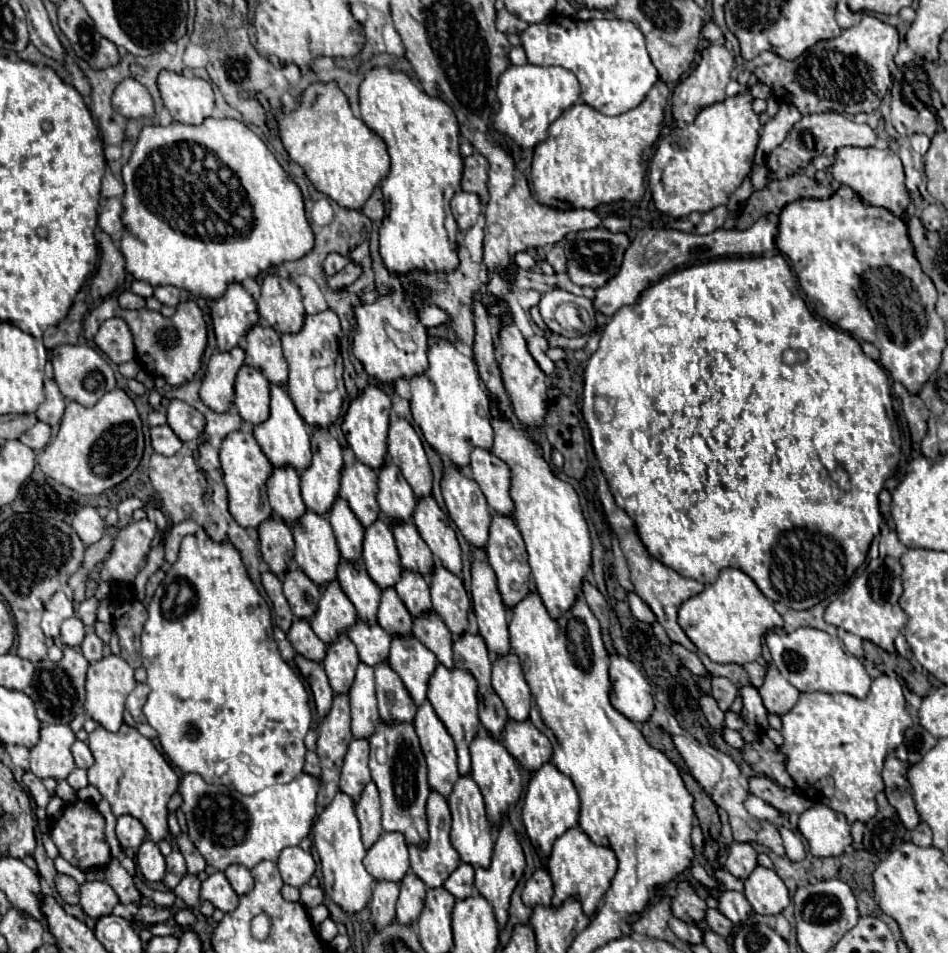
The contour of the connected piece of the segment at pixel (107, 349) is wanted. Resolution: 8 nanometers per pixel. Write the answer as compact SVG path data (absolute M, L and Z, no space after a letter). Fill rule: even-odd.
M108 319L100 325L94 343L102 349L116 365L134 359L134 343L130 329L124 319Z

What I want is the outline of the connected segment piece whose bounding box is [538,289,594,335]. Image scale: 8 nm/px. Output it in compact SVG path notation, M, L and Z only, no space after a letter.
M552 289L552 291L544 293L542 299L540 299L540 303L538 303L540 315L542 315L544 323L548 325L548 329L550 329L552 333L568 335L568 333L556 323L556 319L554 319L556 307L558 307L560 303L568 303L568 301L570 301L570 303L576 303L576 305L580 305L580 307L584 307L584 309L588 309L588 313L594 315L594 305L592 305L590 299L586 299L586 297L576 297L576 295L568 293L568 291L562 291L562 289Z

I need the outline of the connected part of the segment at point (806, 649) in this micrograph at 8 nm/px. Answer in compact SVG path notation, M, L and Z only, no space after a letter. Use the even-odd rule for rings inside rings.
M800 627L792 633L778 635L770 631L766 635L766 645L770 649L776 669L788 679L798 691L824 691L824 693L848 693L864 699L870 691L872 679L868 677L864 665L850 653L846 653L838 639L830 637L826 631Z

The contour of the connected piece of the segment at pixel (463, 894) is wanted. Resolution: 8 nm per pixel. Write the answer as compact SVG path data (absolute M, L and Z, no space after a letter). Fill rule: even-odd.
M462 863L444 883L446 891L450 891L456 899L468 899L474 895L474 867Z

